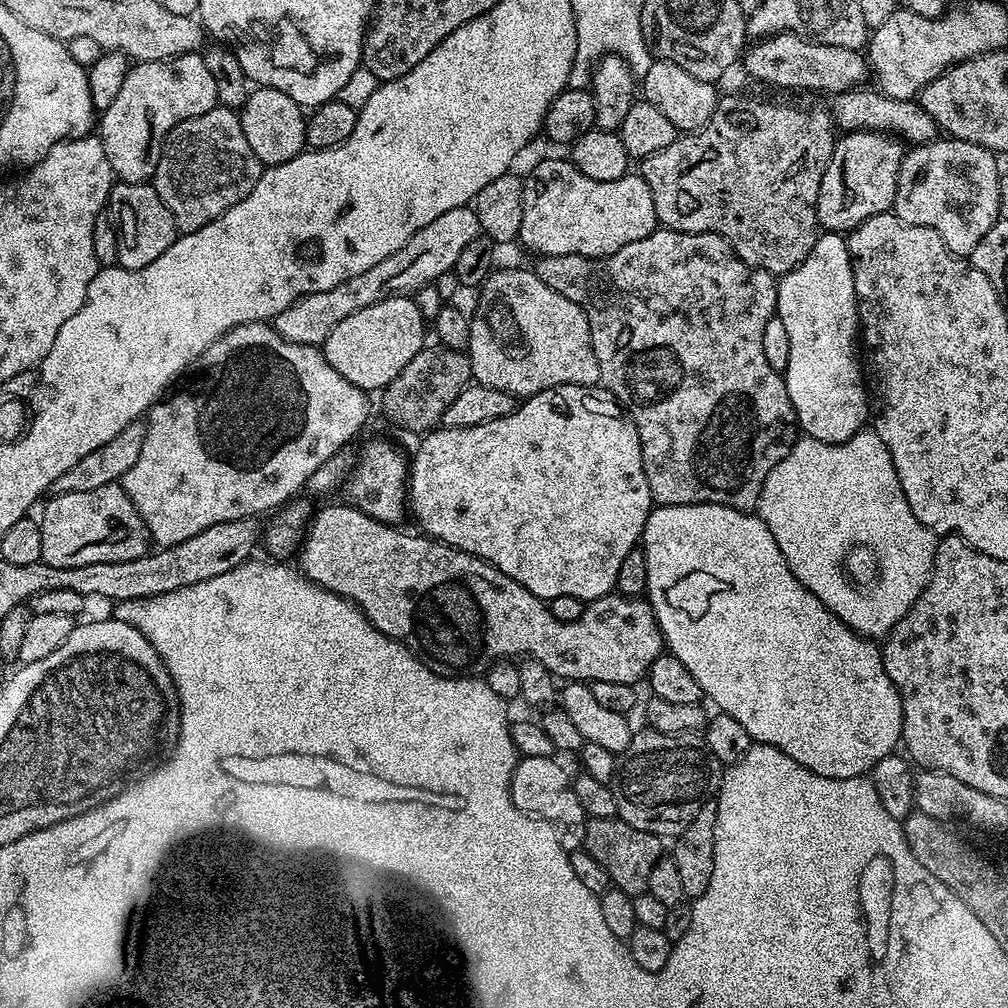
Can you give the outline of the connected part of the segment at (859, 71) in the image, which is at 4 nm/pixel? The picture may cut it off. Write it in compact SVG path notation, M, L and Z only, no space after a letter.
M795 31L779 32L773 36L765 36L747 45L742 56L742 68L749 72L756 80L764 84L773 84L776 88L793 88L796 92L832 92L839 94L859 89L864 79L869 79L870 69L865 53L855 48L834 46L833 44L819 44L815 38L797 34Z

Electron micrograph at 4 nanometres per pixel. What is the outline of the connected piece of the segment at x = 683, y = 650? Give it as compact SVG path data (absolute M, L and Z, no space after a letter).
M666 504L653 507L644 527L642 549L644 548L644 576L648 579L646 599L652 605L652 613L664 635L667 651L690 670L694 682L698 682L701 693L708 696L717 705L719 711L738 721L746 734L757 744L772 744L782 754L794 758L798 766L810 770L814 774L822 774L826 778L854 778L871 773L874 765L882 762L882 758L893 755L902 740L904 730L904 715L902 702L894 682L884 669L884 658L879 647L876 648L871 639L860 636L845 626L833 612L790 570L786 558L782 558L782 550L778 550L778 542L774 542L774 534L760 520L759 515L750 512L739 512L721 504Z

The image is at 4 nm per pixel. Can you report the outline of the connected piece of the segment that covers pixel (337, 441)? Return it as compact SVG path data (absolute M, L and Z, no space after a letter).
M271 323L243 324L230 330L204 351L202 364L205 364L206 375L220 380L220 389L217 390L216 396L207 396L204 392L180 392L177 396L169 395L153 404L146 413L148 429L142 442L142 454L138 454L138 462L130 466L122 481L126 494L146 522L151 543L160 548L169 548L178 542L186 542L186 538L194 538L194 534L202 534L206 526L214 526L218 522L230 522L234 518L247 516L256 518L259 517L259 512L271 513L279 509L299 493L296 491L301 491L305 487L314 470L318 470L336 452L347 449L349 447L347 444L359 434L360 427L368 420L369 397L363 390L346 382L346 378L342 378L342 374L338 374L338 370L334 370L334 366L326 362L323 351L317 345L286 342L286 338L282 338L273 330Z

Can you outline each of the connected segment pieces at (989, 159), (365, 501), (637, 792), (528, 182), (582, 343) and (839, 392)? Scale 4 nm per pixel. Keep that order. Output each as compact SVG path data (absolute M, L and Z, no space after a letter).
M937 138L930 141L929 144L915 145L905 155L898 170L896 197L892 203L896 216L902 218L902 222L907 224L926 226L930 230L934 230L934 234L938 234L938 238L942 238L944 245L955 256L971 257L974 246L978 246L978 242L982 242L982 238L986 238L986 234L1000 219L998 186L1002 169L996 165L996 160L998 160L997 153L991 152L989 148L955 138Z
M372 440L357 455L354 460L354 467L351 475L346 481L346 491L353 496L355 507L360 508L370 518L374 518L383 524L391 524L393 526L401 523L400 519L406 516L406 501L408 499L408 473L410 471L409 461L404 460L404 456L391 444L388 440Z
M656 748L653 752L629 755L629 760L617 767L610 785L619 819L661 838L679 836L709 799L708 791L714 788L708 773L709 757L701 752L696 748Z
M571 159L540 160L528 176L523 177L521 190L522 226L519 243L524 243L530 251L540 256L561 256L578 254L579 256L609 256L638 238L646 238L656 231L658 221L654 210L654 198L650 195L650 186L638 174L627 174L616 181L595 181L582 174Z
M500 268L490 271L485 277L484 282L478 288L480 297L476 300L476 309L470 312L470 342L468 343L466 353L469 362L472 364L471 379L478 384L485 384L494 390L506 390L512 396L517 398L527 398L538 394L542 390L550 390L554 386L562 386L563 384L587 384L595 385L600 378L598 370L598 358L594 358L594 350L590 342L590 326L586 314L578 306L574 306L574 302L570 302L570 298L562 298L562 294L558 294L554 290L550 290L550 286L546 286L546 282L542 282L542 278L536 276L535 271L524 268Z
M821 231L814 242L814 250L806 254L806 258L794 270L779 277L776 286L776 315L779 316L782 326L786 326L786 335L790 337L790 362L783 372L786 390L790 394L790 402L796 411L796 424L799 431L807 439L826 442L827 444L841 444L850 439L865 427L870 416L870 396L866 391L866 376L862 371L862 364L856 361L856 348L858 352L858 313L856 311L856 291L854 290L854 274L852 273L852 259L848 253L848 241L841 233Z

